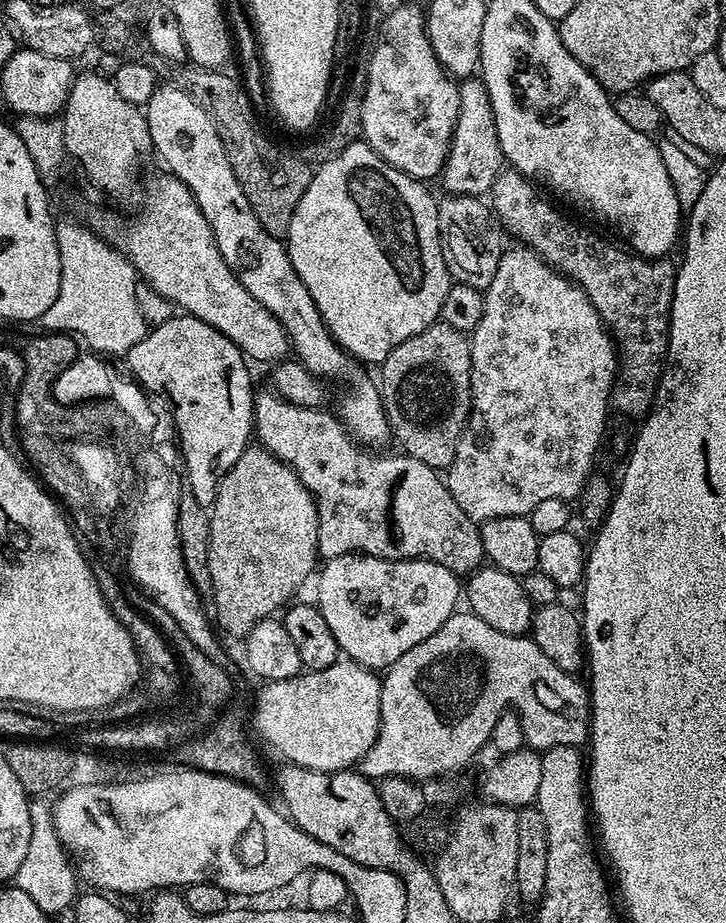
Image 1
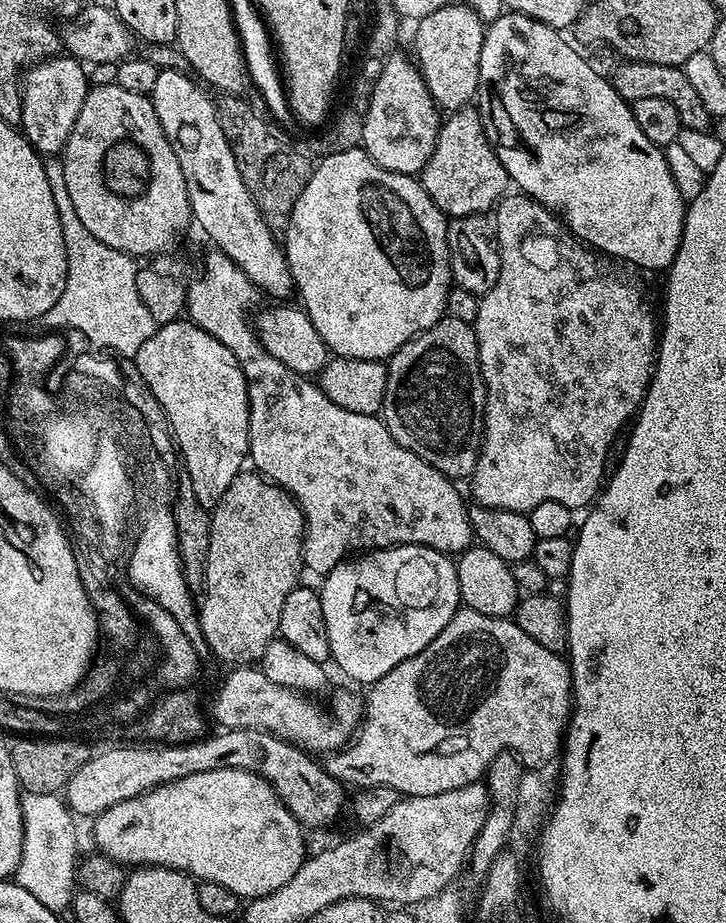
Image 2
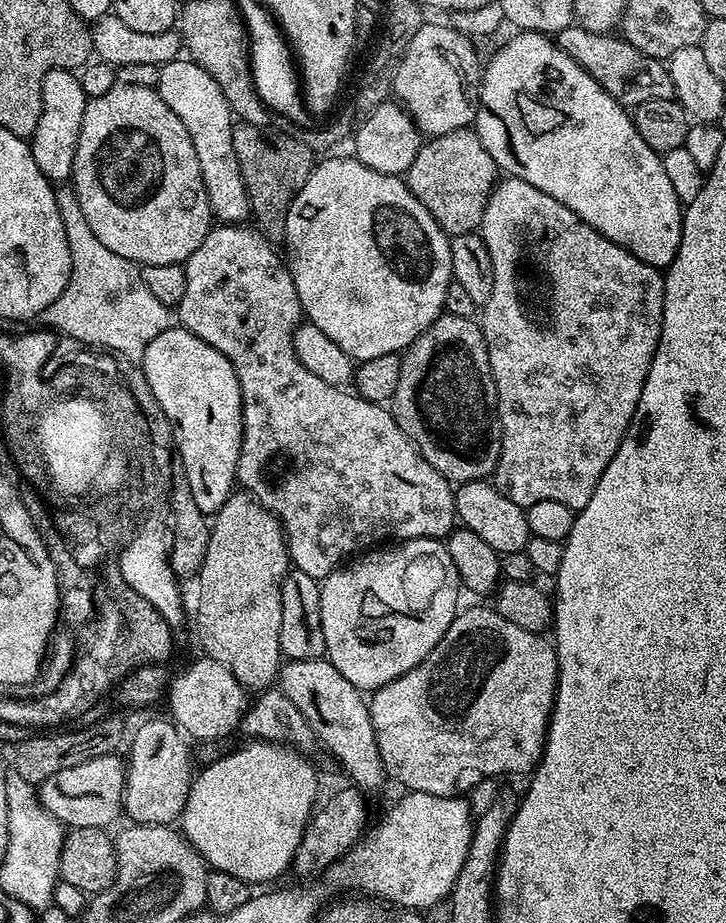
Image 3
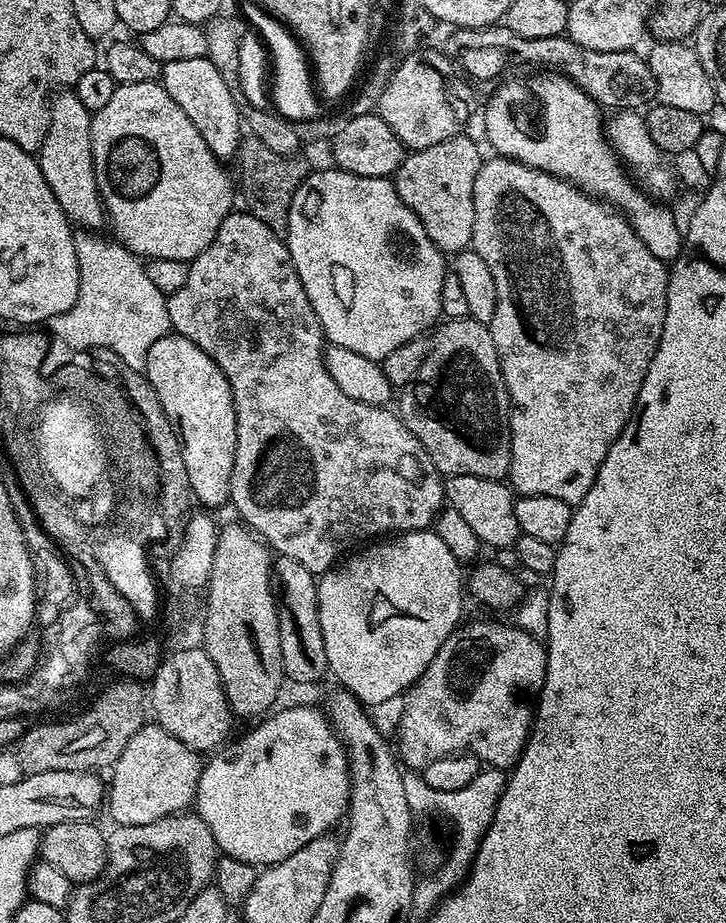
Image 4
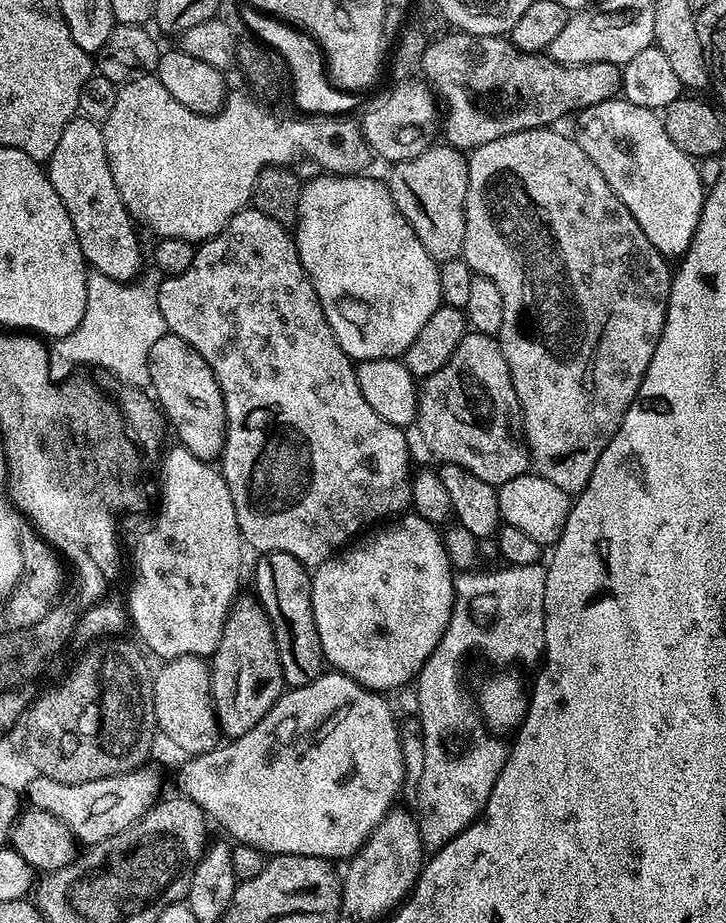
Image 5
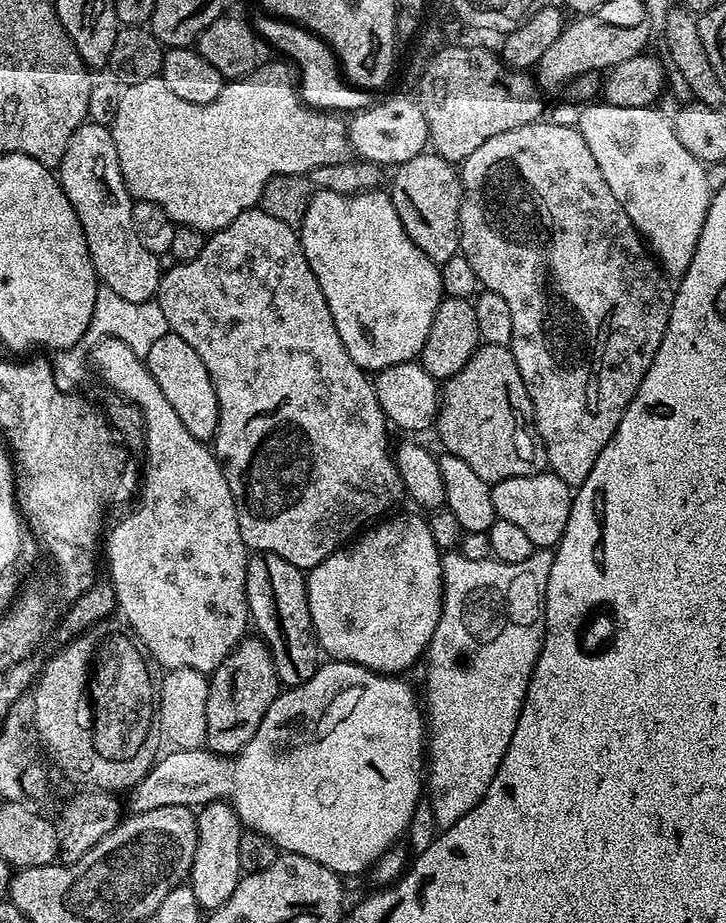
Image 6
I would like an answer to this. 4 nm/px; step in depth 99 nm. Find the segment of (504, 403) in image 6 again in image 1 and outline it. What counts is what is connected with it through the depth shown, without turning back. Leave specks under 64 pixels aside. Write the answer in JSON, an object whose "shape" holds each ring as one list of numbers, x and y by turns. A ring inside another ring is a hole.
{"shape":[[443,322,432,324,422,334,414,334,414,338,406,338,402,346,390,350,390,354,379,365,380,401,392,427,392,436,401,444,403,451,409,456,418,458,418,462,426,462,426,466,437,470,447,470,456,457,456,444,464,433,465,421,456,415,460,408,471,409,472,387,470,386,470,340,467,335,454,326]]}

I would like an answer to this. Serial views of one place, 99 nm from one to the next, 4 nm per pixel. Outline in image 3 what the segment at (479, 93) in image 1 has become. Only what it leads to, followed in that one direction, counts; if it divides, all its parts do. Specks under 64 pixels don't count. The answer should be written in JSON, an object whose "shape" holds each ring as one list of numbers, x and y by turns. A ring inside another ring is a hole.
{"shape":[[463,128,425,139,418,150,418,158,410,162,406,183,414,198,430,210,440,229,449,237,461,236,479,229,486,202,498,183,498,169,475,131]]}

